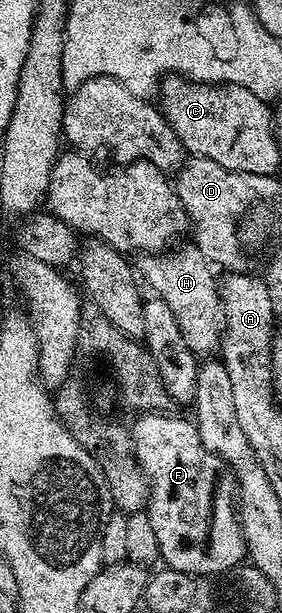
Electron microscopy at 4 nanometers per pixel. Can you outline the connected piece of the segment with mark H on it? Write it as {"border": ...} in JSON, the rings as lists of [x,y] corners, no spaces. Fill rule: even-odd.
{"border":[[[178,247],[166,253],[144,254],[140,258],[143,260],[137,263],[137,271],[142,282],[147,282],[155,290],[152,292],[158,299],[165,301],[165,305],[173,309],[173,315],[183,327],[183,336],[189,349],[195,352],[196,356],[204,357],[203,355],[210,351],[220,350],[223,337],[223,306],[219,300],[217,275],[215,279],[216,272],[212,264],[207,262],[199,247]]]}

